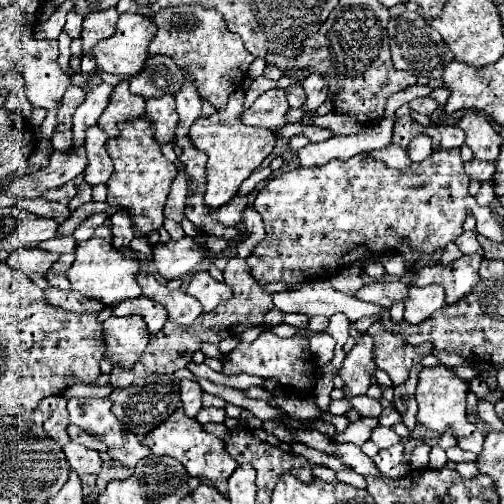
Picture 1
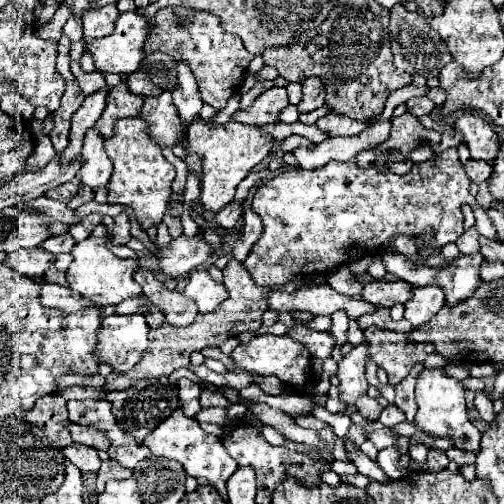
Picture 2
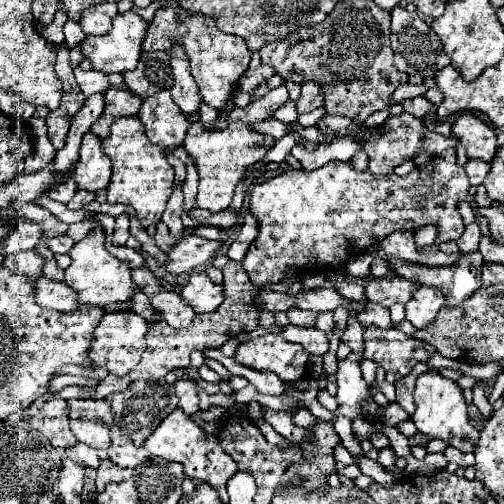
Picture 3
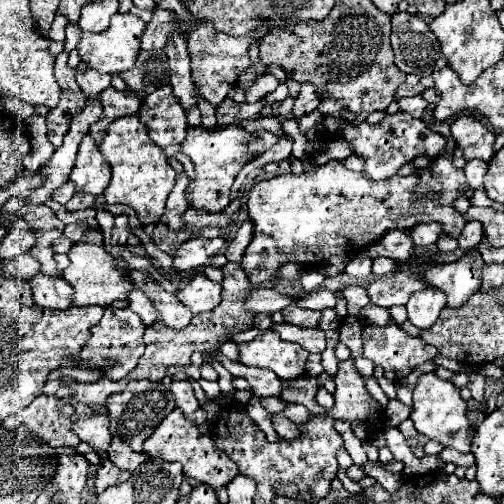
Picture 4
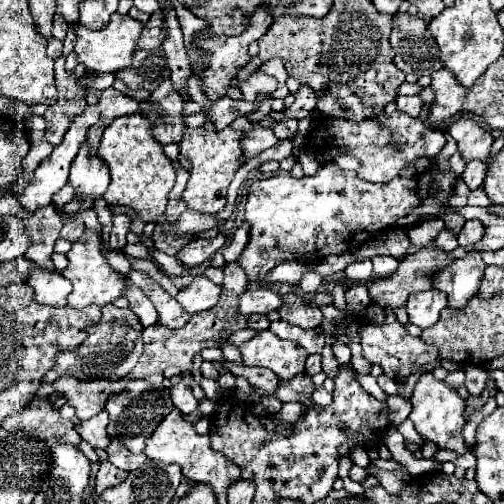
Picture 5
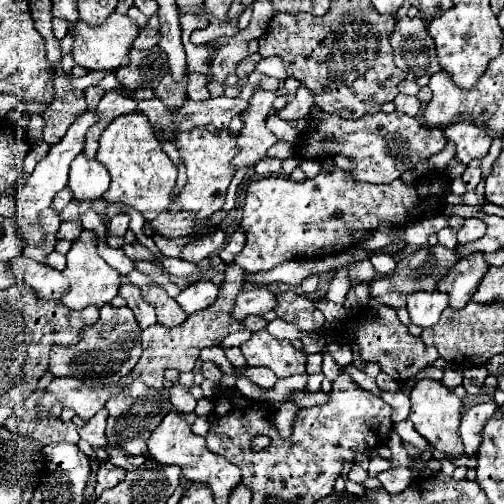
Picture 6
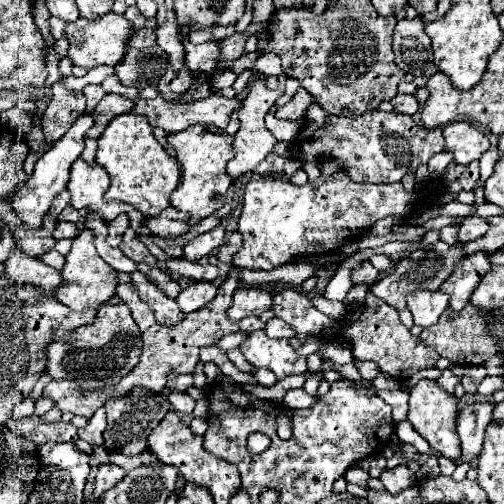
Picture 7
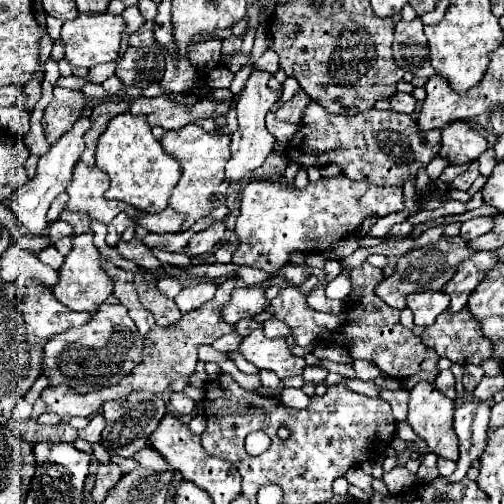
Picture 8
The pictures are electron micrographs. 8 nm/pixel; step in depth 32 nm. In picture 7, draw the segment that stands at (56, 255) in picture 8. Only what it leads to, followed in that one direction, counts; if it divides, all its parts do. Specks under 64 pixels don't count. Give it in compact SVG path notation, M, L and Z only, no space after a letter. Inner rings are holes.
M48 250L46 254L40 256L40 260L46 262L48 266L56 268L56 270L62 270L62 266L64 266L64 256L60 252L56 252L56 250Z

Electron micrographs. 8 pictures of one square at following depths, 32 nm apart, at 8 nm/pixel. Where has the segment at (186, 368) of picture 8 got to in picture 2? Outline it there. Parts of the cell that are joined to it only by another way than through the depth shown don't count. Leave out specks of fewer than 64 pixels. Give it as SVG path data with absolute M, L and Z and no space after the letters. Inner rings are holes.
M232 260L222 270L223 282L228 292L228 298L218 308L210 313L198 314L194 322L186 327L172 328L168 322L164 322L160 328L150 330L148 338L148 350L146 354L146 378L160 378L168 376L172 370L188 368L190 366L190 354L194 350L202 350L207 346L219 347L230 337L238 336L246 331L256 331L262 324L264 313L264 292L270 292L270 288L260 288L252 282L250 274L246 272L244 264L238 260Z

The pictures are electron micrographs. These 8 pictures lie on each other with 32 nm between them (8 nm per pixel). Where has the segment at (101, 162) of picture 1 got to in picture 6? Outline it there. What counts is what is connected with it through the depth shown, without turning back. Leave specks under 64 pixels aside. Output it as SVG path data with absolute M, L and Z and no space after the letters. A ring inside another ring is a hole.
M82 154L70 166L68 188L74 194L78 206L94 206L102 202L102 194L110 186L108 170L98 160L86 160Z

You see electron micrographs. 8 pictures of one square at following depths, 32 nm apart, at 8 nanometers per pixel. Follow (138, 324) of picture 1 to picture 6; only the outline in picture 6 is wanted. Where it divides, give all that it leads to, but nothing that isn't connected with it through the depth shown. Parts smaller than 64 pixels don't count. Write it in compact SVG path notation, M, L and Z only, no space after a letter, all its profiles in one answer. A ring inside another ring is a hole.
M106 304L100 308L100 318L92 326L84 328L82 338L76 346L52 346L50 352L50 368L56 378L70 376L78 378L84 384L96 384L96 386L112 386L118 384L120 378L132 372L136 362L142 354L142 342L140 342L140 326L134 320L134 314L127 306L116 307Z

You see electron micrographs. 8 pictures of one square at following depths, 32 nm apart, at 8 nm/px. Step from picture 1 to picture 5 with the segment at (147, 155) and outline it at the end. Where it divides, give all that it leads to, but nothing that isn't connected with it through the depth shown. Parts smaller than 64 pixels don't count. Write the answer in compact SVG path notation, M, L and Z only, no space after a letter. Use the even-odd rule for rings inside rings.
M128 114L116 118L100 140L98 156L106 162L112 182L104 192L108 204L130 206L144 222L154 222L168 206L168 194L176 182L176 168L164 154L162 144L152 136L152 124L144 114Z

